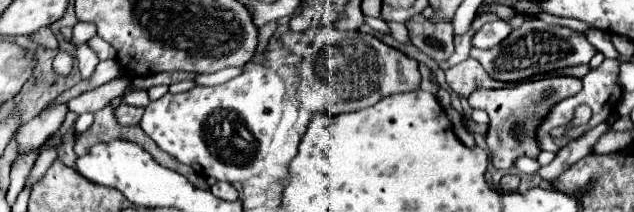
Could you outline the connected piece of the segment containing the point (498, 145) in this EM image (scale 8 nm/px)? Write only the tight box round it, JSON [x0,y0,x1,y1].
[468,77,582,169]

